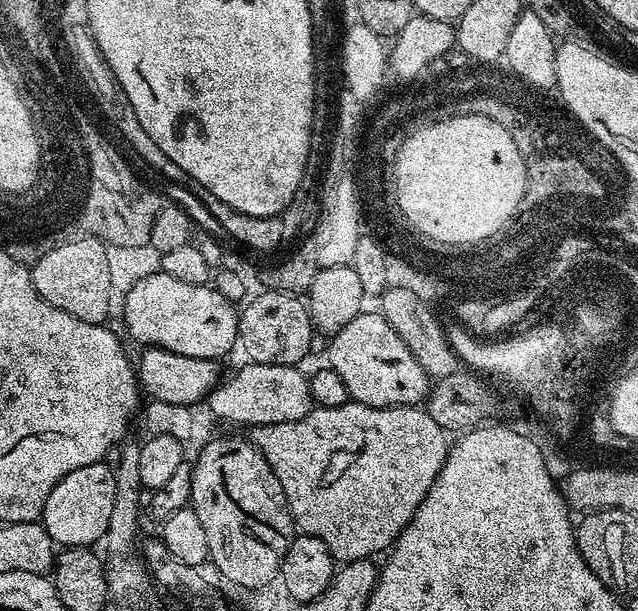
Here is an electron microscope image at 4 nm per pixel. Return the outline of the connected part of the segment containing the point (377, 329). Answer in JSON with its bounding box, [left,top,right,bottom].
[329,310,431,408]

